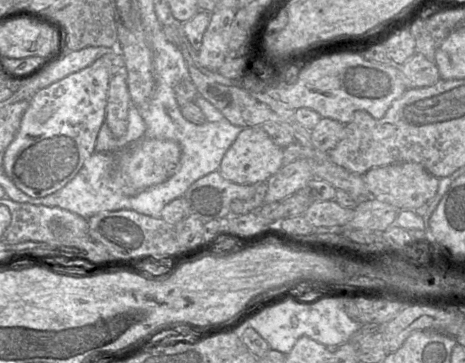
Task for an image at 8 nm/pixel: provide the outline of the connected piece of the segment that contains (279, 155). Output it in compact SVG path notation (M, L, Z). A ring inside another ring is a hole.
M245 127L225 153L219 172L227 180L240 185L258 185L283 166L283 149L277 146L260 127Z

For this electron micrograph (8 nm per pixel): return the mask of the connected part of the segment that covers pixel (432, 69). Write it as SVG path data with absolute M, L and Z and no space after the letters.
M415 53L402 65L396 65L401 73L406 89L428 87L441 78L434 61L429 61L421 54Z

